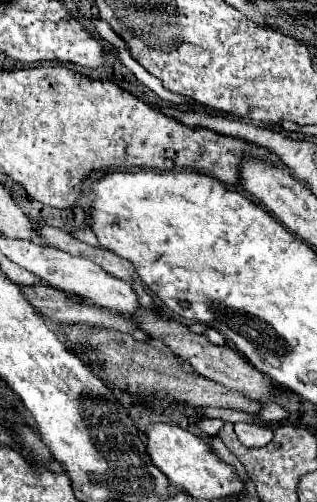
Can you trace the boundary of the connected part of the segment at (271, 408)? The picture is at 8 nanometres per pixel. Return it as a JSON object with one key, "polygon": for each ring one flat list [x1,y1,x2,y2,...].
{"polygon":[[269,401,262,405,259,417,262,421,267,421,267,423,277,423,286,421,289,413,275,402]]}

